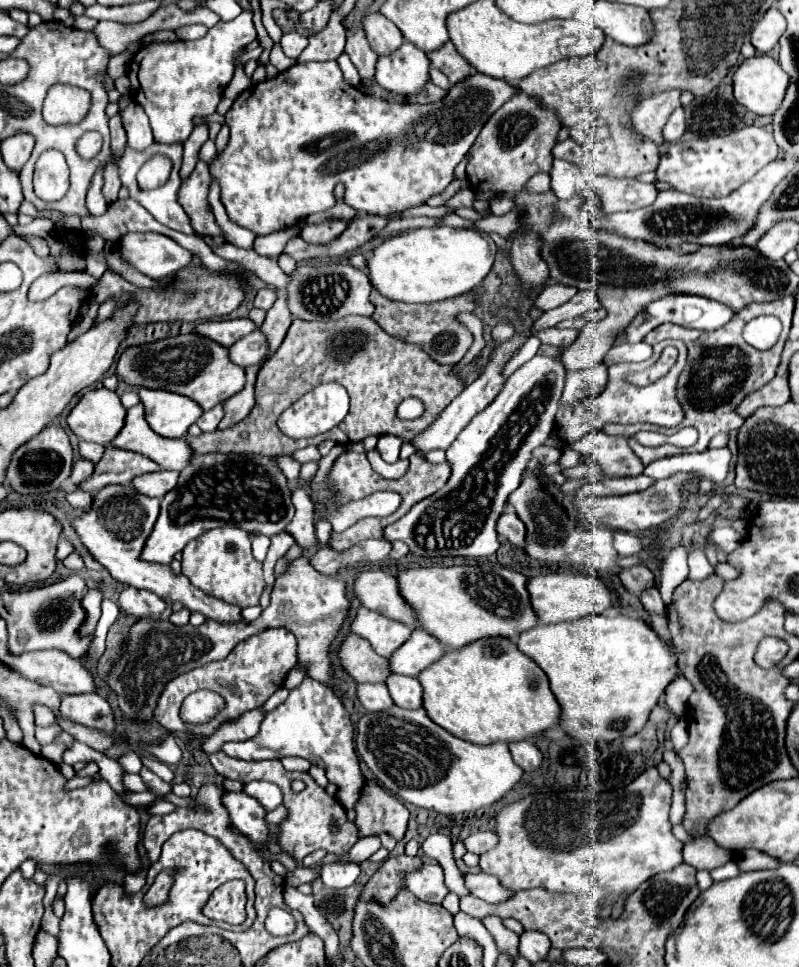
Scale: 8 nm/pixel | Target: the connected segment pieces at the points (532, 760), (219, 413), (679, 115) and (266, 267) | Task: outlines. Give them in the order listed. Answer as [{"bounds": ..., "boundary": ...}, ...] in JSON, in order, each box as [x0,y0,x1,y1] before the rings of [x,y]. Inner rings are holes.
[{"bounds":[508,740,542,772],"boundary":[[[520,740],[520,742],[510,742],[508,744],[512,760],[524,770],[524,772],[532,772],[540,766],[542,762],[542,754],[540,750],[534,746],[534,742],[530,740]]]},{"bounds":[198,404,224,432],"boundary":[[[218,404],[218,406],[214,406],[212,410],[208,410],[208,412],[204,412],[200,418],[198,418],[198,426],[200,426],[200,430],[202,432],[214,432],[216,428],[218,428],[218,422],[224,418],[224,408],[222,408],[222,404]]]},{"bounds":[664,108,686,142],"boundary":[[[676,108],[670,118],[668,118],[668,124],[664,126],[664,138],[668,142],[674,142],[678,140],[686,130],[686,120],[684,120],[684,110],[682,108]]]},{"bounds":[216,244,286,290],"boundary":[[[222,244],[220,248],[216,248],[216,254],[220,254],[226,260],[234,260],[234,262],[242,264],[244,268],[248,268],[250,272],[254,272],[258,278],[262,278],[268,284],[274,284],[280,290],[286,284],[286,276],[276,266],[276,260],[262,258],[254,250],[242,250],[242,248],[236,248],[236,246],[230,246],[230,244]]]}]

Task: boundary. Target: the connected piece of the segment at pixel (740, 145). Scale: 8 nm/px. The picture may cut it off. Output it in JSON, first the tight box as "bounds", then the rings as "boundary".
{"bounds":[656,126,778,198],"boundary":[[[744,126],[740,130],[729,128],[699,140],[670,144],[668,152],[660,158],[656,176],[660,182],[670,184],[678,192],[704,198],[720,198],[738,190],[776,156],[778,146],[768,130],[758,126]]]}

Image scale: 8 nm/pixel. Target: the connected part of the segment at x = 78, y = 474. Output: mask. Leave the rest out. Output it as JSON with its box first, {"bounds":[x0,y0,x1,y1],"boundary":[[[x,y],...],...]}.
{"bounds":[70,458,94,488],"boundary":[[[80,458],[76,464],[74,464],[74,470],[72,470],[72,476],[70,476],[70,484],[74,488],[78,488],[82,482],[86,482],[94,472],[94,466],[88,464],[88,460]]]}

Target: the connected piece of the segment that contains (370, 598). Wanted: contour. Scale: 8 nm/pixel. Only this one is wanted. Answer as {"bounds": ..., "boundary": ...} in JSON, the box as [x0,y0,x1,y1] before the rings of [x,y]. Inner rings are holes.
{"bounds":[354,570,418,628],"boundary":[[[382,570],[358,572],[354,578],[354,596],[364,608],[418,628],[414,612],[408,608],[408,604],[404,604],[396,578],[392,574],[386,574]]]}

